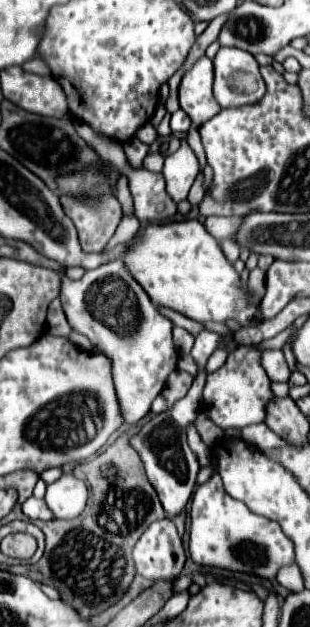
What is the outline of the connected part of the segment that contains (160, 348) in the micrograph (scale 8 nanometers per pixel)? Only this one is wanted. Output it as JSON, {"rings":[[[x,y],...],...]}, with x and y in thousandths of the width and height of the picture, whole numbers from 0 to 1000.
{"rings":[[[387,415],[284,431],[258,447],[226,447],[194,431],[194,482],[226,520],[271,533],[329,565],[355,568],[394,663],[406,676],[439,676],[484,657],[484,644],[574,581],[548,510],[510,498],[510,488],[484,482]]]}

